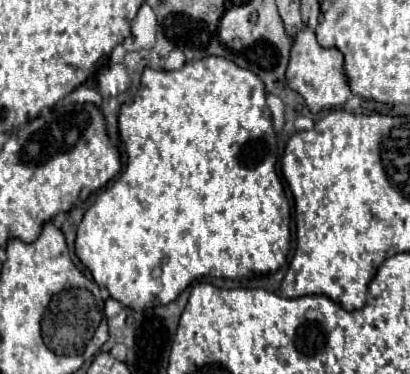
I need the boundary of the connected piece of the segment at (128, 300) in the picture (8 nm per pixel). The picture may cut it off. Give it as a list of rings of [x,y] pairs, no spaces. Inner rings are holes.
[[[209,56],[201,60],[187,62],[179,70],[153,70],[145,68],[141,74],[139,90],[133,102],[123,104],[119,112],[119,136],[127,150],[127,168],[115,178],[101,194],[97,194],[95,202],[85,212],[75,240],[75,254],[87,266],[99,286],[105,286],[111,298],[119,300],[123,306],[133,310],[145,310],[159,304],[173,302],[191,282],[203,276],[223,276],[223,278],[243,278],[247,274],[269,274],[277,272],[279,266],[287,260],[289,254],[289,240],[291,240],[291,206],[285,196],[281,178],[275,170],[277,164],[277,134],[271,122],[271,110],[267,108],[267,92],[265,84],[257,74],[247,68],[239,68],[235,62]]]

